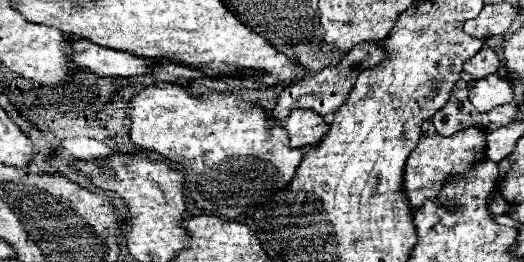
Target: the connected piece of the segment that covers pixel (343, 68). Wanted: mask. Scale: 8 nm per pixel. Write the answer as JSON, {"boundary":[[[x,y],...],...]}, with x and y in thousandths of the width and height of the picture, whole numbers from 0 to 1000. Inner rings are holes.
{"boundary":[[[729,160],[721,168],[683,168],[676,176],[653,229],[645,252],[634,260],[618,260],[603,282],[588,282],[580,305],[573,305],[569,321],[557,321],[550,336],[538,344],[527,412],[519,420],[519,473],[538,473],[546,466],[546,450],[553,443],[557,420],[565,412],[588,412],[595,427],[607,427],[611,443],[622,443],[630,427],[641,427],[664,374],[668,344],[676,336],[676,313],[683,298],[683,282],[698,260],[714,260],[721,252],[729,229],[737,229],[737,183]]]}

